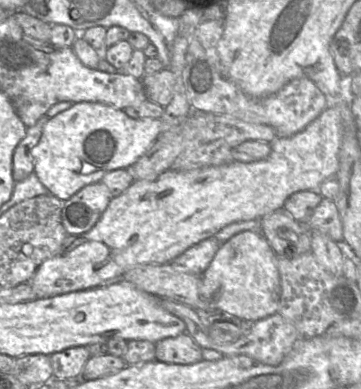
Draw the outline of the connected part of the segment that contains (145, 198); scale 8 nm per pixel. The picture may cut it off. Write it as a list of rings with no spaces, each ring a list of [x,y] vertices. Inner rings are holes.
[[[328,106],[315,120],[307,125],[302,131],[290,137],[276,137],[269,142],[271,147],[270,154],[261,160],[253,162],[240,162],[233,160],[230,163],[209,166],[193,170],[173,170],[168,169],[159,174],[154,179],[139,179],[134,182],[119,196],[112,197],[107,208],[101,215],[97,223],[88,231],[79,235],[67,235],[63,244],[57,252],[46,259],[36,270],[33,277],[30,279],[31,284],[37,299],[48,298],[61,294],[67,294],[78,290],[86,290],[108,284],[112,281],[122,278],[122,275],[129,269],[140,264],[165,264],[171,262],[174,258],[183,253],[192,245],[200,241],[214,236],[223,227],[233,222],[249,221],[261,219],[276,210],[284,208],[285,201],[294,193],[305,190],[318,190],[319,186],[328,178],[334,177],[339,167],[339,150],[342,140],[342,120],[337,108]]]

